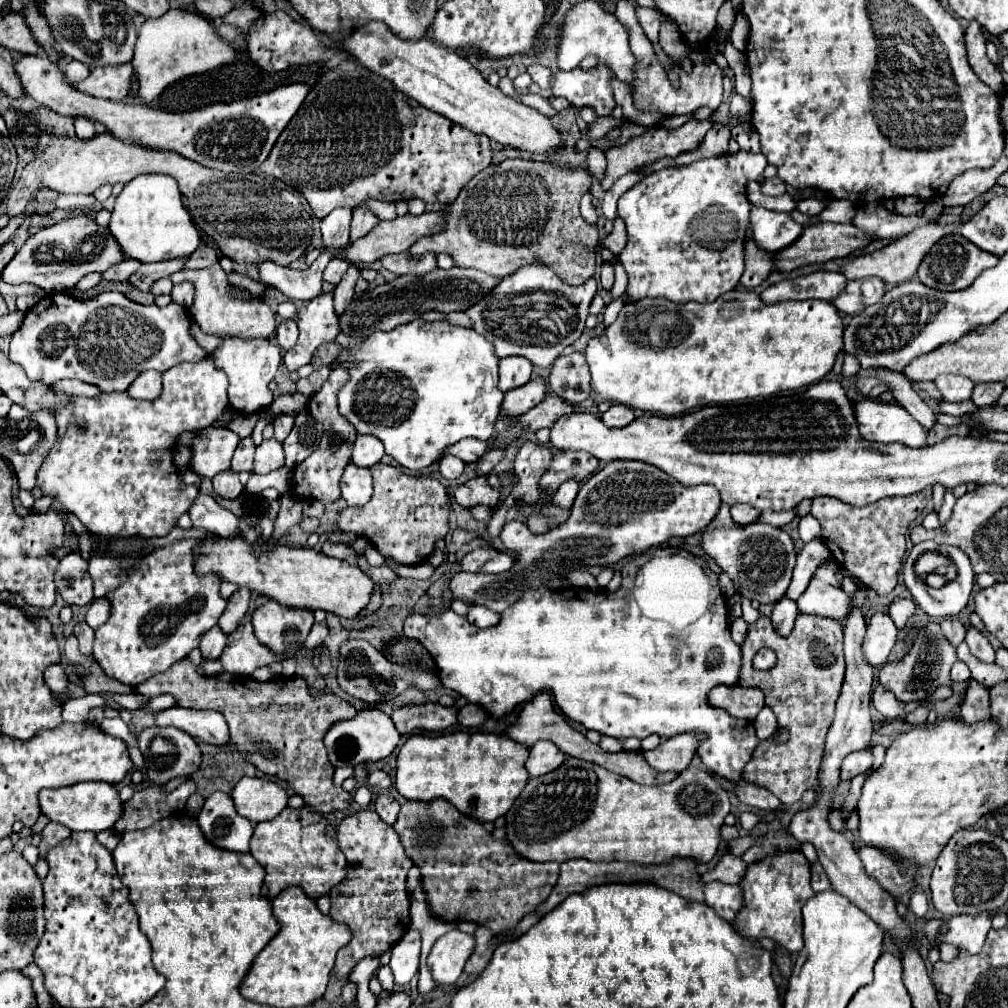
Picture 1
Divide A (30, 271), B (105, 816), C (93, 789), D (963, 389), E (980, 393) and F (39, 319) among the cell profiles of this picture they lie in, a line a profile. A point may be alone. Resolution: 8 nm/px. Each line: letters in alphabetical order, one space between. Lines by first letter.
A
B C
D
E
F

